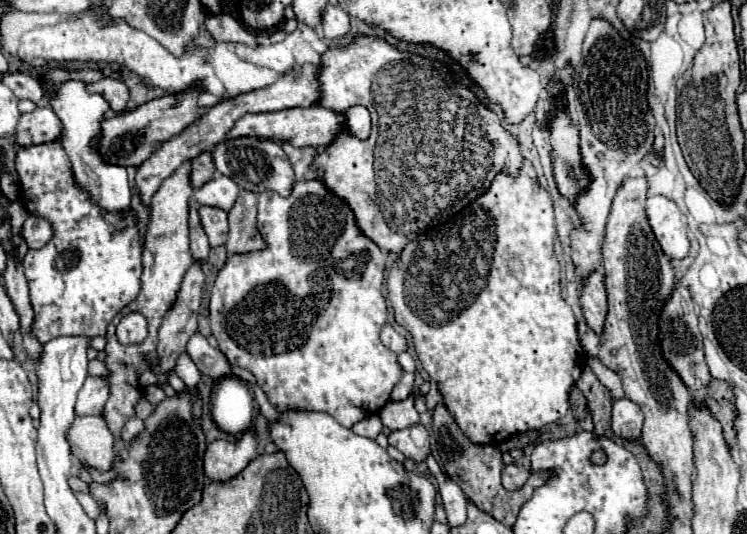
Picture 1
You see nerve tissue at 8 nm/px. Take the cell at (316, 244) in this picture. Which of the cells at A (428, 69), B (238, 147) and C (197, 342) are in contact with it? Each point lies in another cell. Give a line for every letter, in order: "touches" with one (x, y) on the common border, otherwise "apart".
A: touches (353, 213)
B: touches (278, 192)
C: touches (224, 355)

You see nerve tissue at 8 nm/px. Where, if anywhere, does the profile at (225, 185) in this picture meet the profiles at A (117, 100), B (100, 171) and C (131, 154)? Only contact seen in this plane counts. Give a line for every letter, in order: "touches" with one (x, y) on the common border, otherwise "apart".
A: apart
B: apart
C: apart

